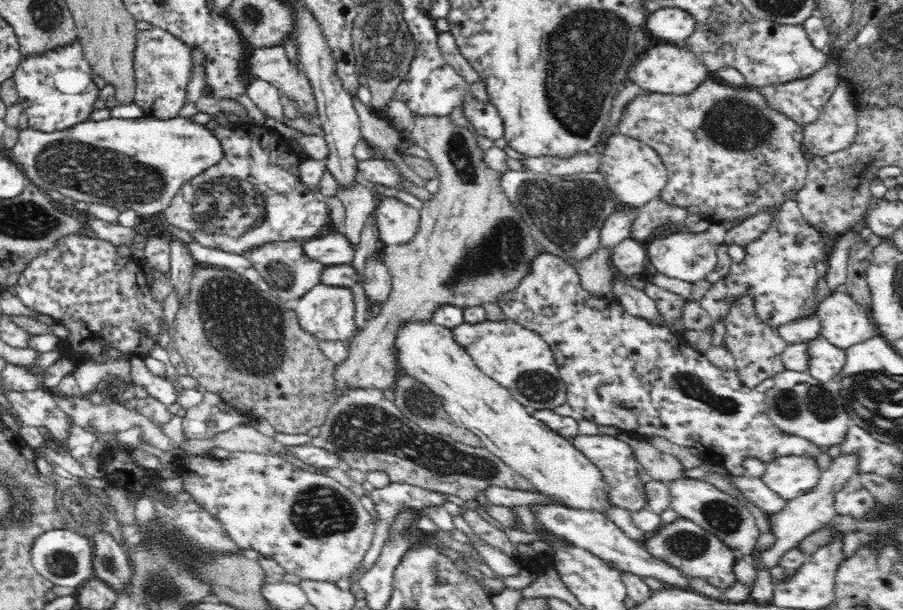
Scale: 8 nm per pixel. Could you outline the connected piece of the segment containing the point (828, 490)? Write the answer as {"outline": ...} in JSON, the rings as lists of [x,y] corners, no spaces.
{"outline":[[[838,453],[830,462],[828,468],[822,469],[822,474],[818,484],[806,493],[791,498],[786,504],[784,511],[770,515],[770,525],[772,533],[776,537],[776,542],[763,553],[760,561],[754,563],[754,568],[760,565],[774,567],[779,564],[780,558],[784,552],[790,548],[796,548],[806,536],[830,526],[832,518],[837,514],[833,507],[833,494],[841,489],[841,486],[850,478],[854,478],[859,471],[860,455],[858,453]]]}

